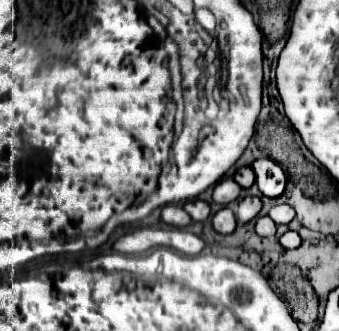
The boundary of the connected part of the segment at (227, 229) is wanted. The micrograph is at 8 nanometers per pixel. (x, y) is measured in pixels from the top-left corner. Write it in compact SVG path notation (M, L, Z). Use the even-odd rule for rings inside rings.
M227 207L221 209L221 211L217 211L213 215L213 227L215 227L217 233L223 233L223 235L233 233L235 231L235 225L237 225L237 219L235 219L233 211L227 209Z

